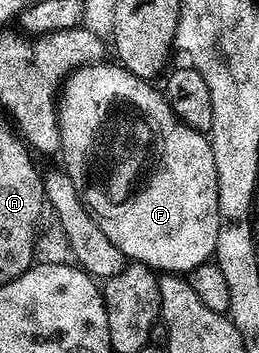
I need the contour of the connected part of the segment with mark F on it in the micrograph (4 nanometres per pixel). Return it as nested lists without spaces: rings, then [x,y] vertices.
[[[99,63],[86,65],[75,70],[67,76],[64,82],[64,94],[60,101],[60,124],[62,127],[62,147],[60,158],[64,164],[64,172],[71,177],[72,183],[78,189],[83,203],[94,214],[95,221],[100,229],[108,235],[123,253],[124,257],[139,265],[148,265],[155,271],[163,274],[189,274],[191,269],[207,264],[215,256],[218,248],[218,228],[220,227],[220,215],[218,214],[218,172],[216,171],[216,159],[210,146],[210,138],[201,133],[199,129],[193,129],[183,123],[174,114],[172,107],[166,101],[161,92],[153,89],[151,82],[144,77],[132,75],[123,65],[117,63]]]

